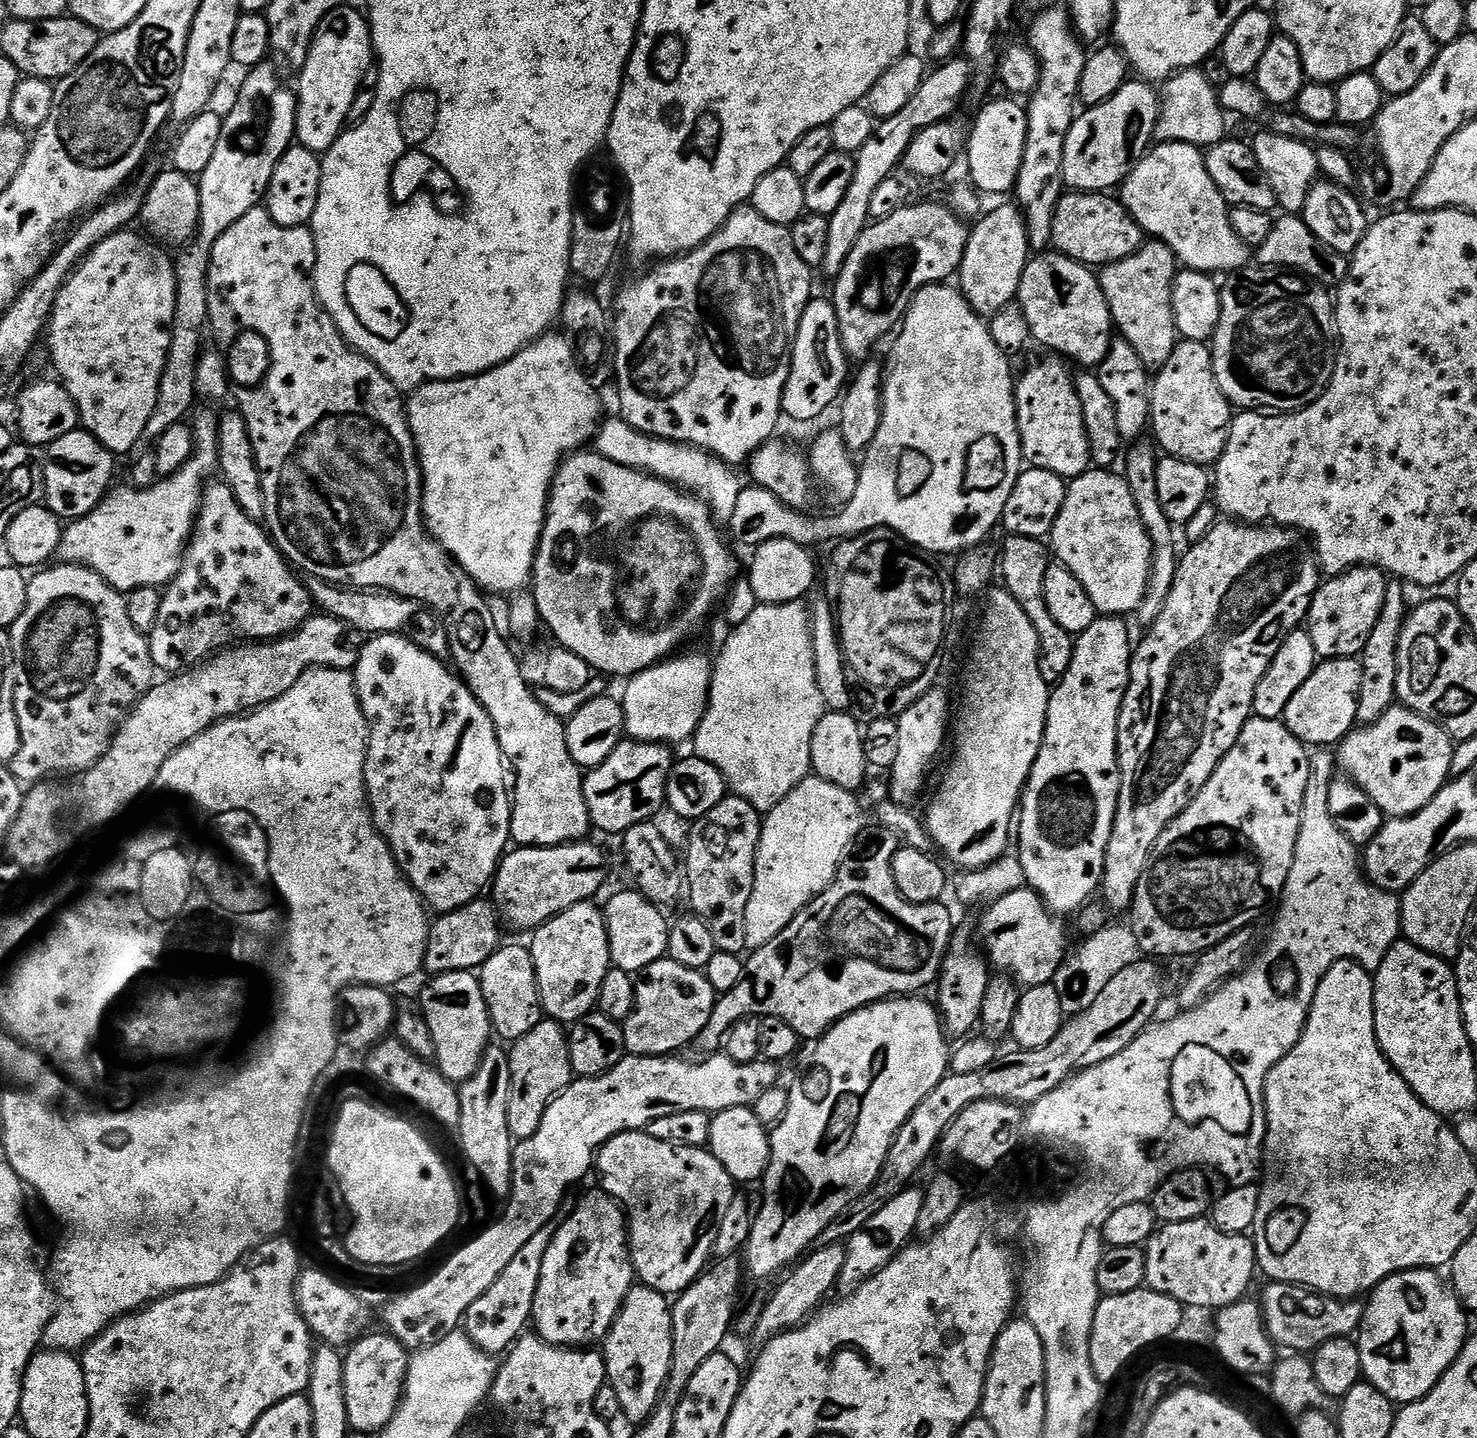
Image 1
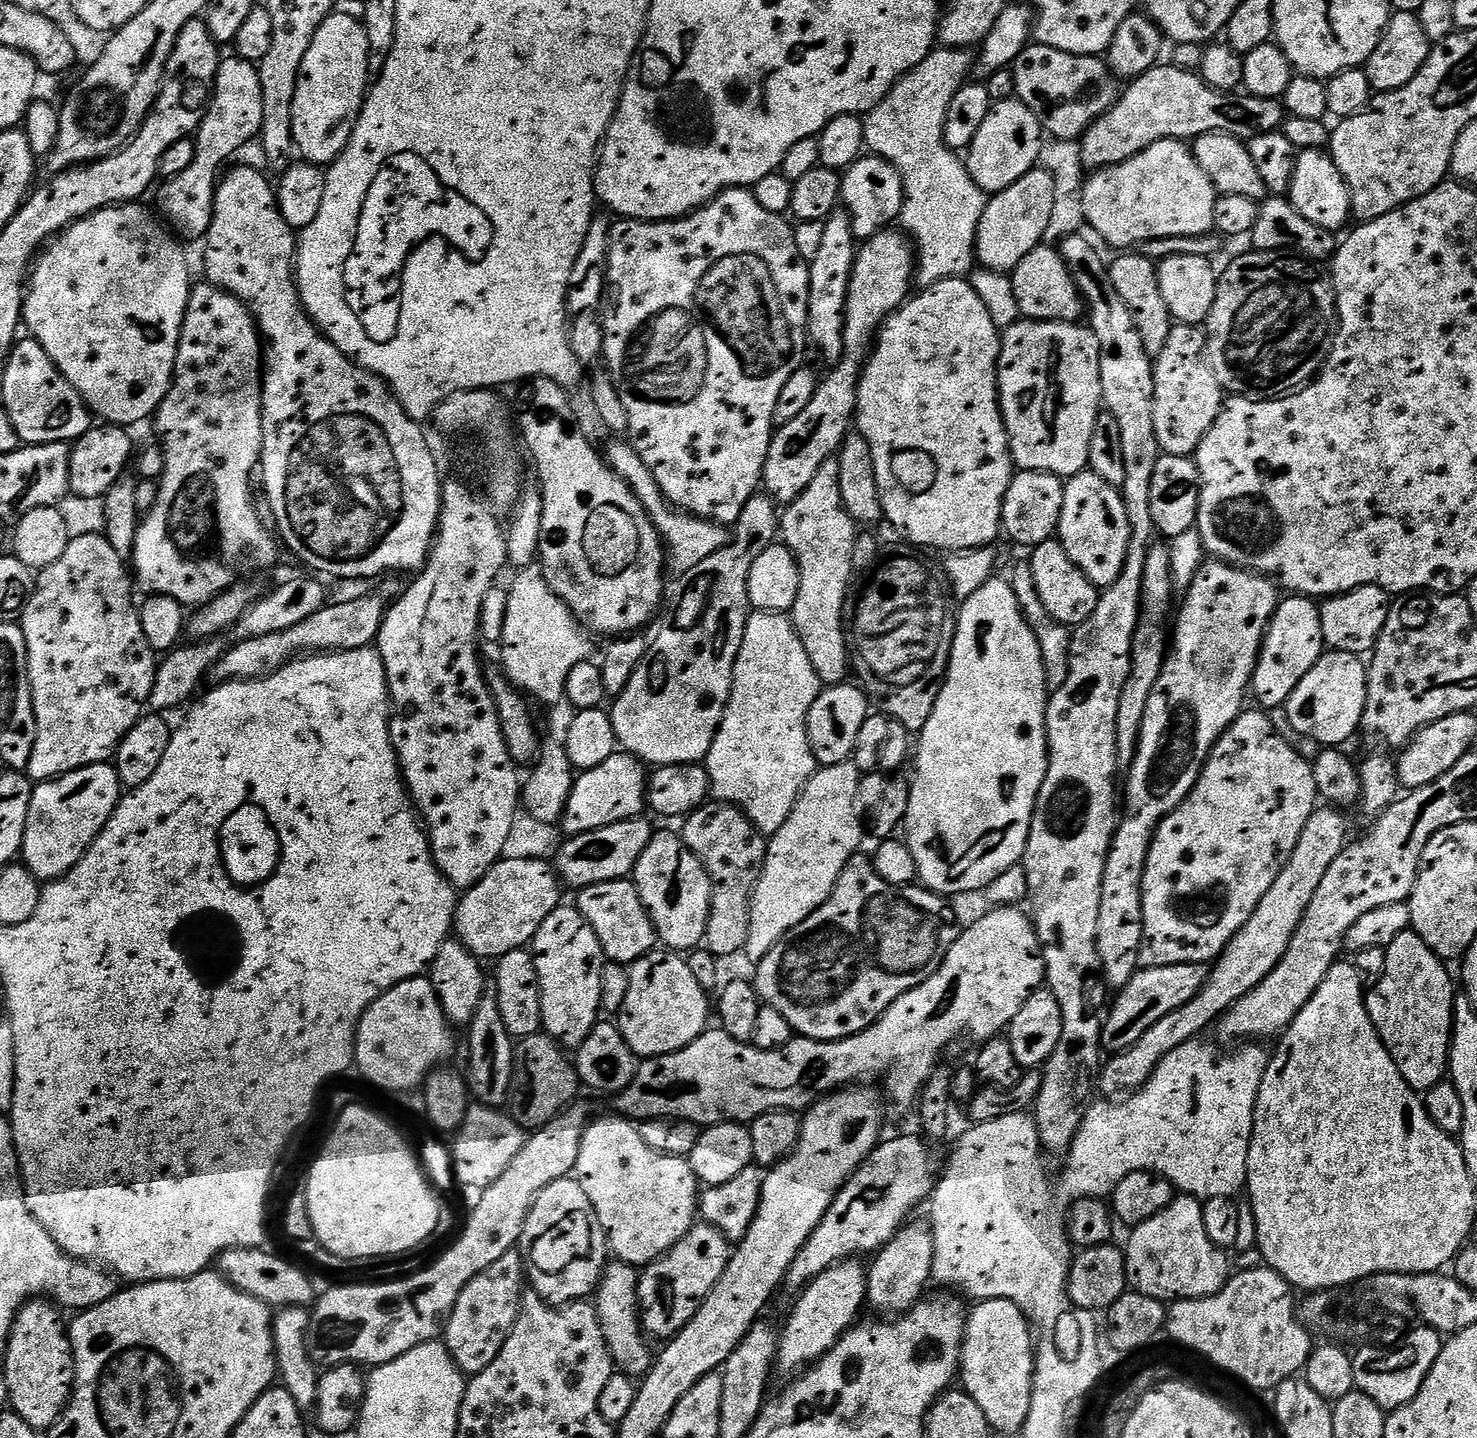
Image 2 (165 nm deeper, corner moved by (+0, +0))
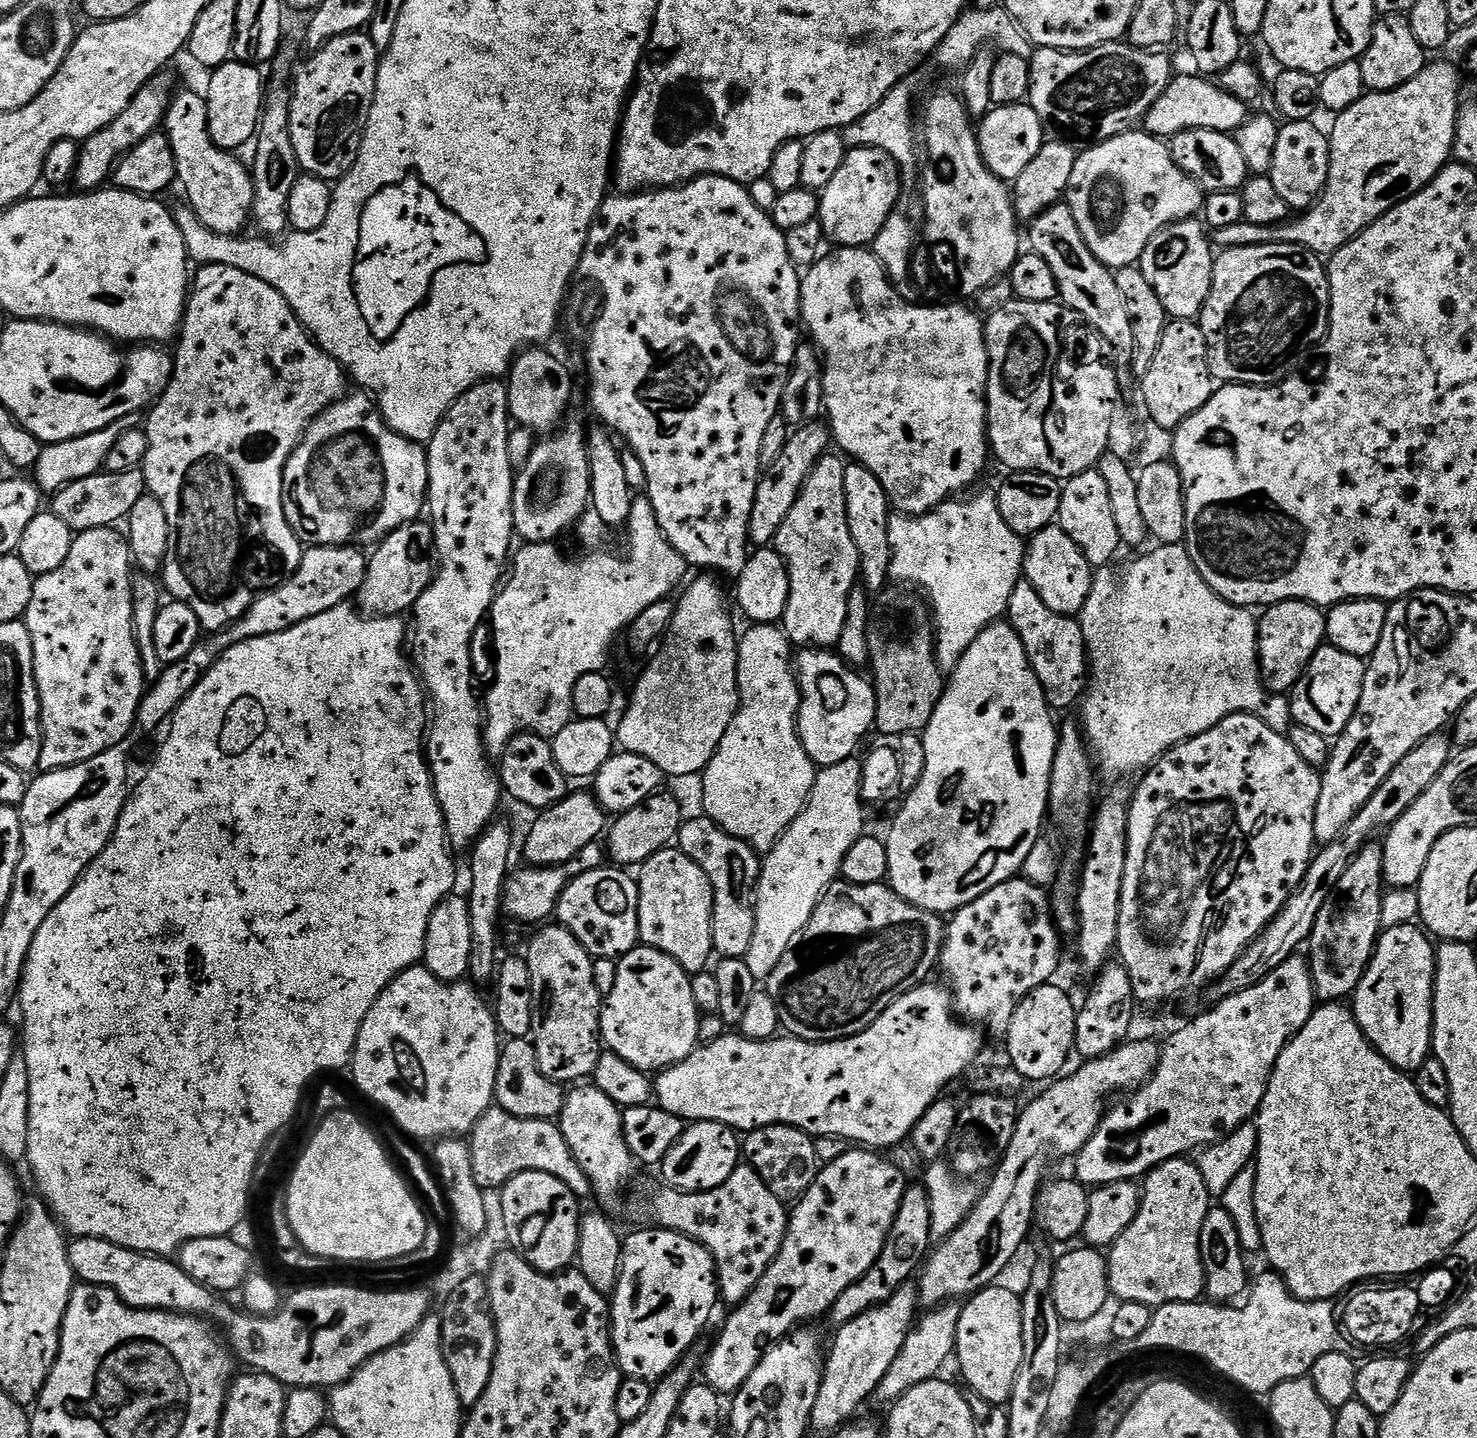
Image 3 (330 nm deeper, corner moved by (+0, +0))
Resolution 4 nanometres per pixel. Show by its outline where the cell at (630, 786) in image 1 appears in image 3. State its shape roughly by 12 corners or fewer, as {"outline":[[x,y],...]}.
{"outline":[[591,791],[543,809],[522,842],[537,868],[568,864],[606,832]]}

